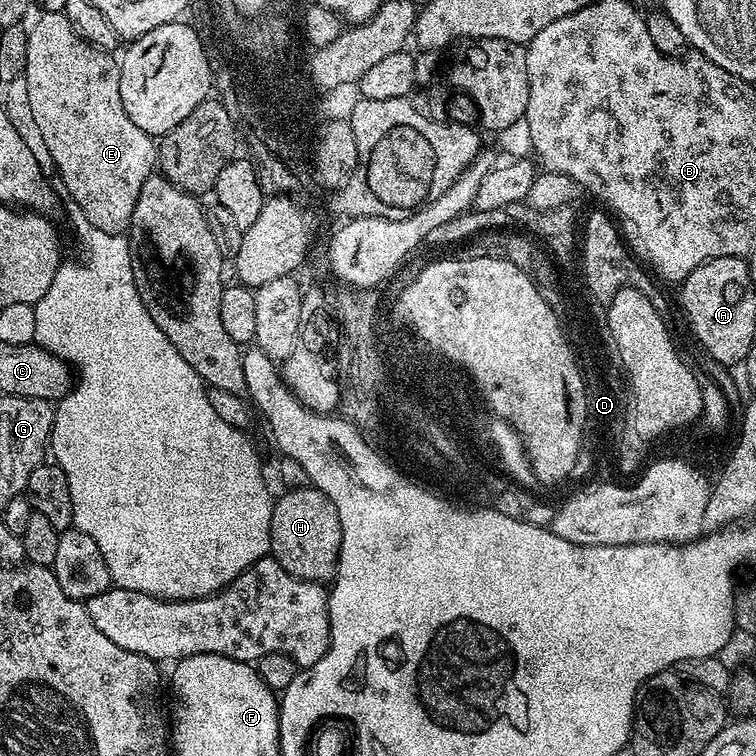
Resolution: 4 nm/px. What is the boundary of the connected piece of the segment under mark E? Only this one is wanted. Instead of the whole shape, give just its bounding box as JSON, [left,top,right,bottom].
[23,11,157,233]

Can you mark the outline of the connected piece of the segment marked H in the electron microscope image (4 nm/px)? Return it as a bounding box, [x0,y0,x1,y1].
[270,487,342,582]

